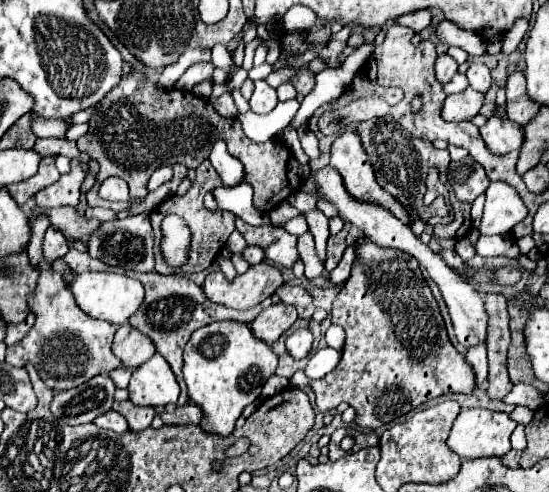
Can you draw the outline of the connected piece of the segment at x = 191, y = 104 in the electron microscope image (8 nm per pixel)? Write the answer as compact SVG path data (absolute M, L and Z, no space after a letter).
M130 69L122 81L100 103L96 103L96 113L90 117L88 127L88 133L76 143L80 153L88 153L100 165L98 181L86 195L90 207L98 205L112 211L126 211L128 203L112 203L98 197L98 187L104 179L120 177L128 183L132 197L144 197L148 193L146 183L160 165L172 167L174 163L182 163L188 169L196 169L208 159L208 153L218 139L226 141L228 153L244 165L244 181L254 189L254 207L258 211L270 213L272 207L298 193L302 185L298 161L290 155L284 143L276 139L254 143L244 135L236 117L220 117L204 99L192 93L180 89L158 89L156 83L148 81L146 75L136 69Z

